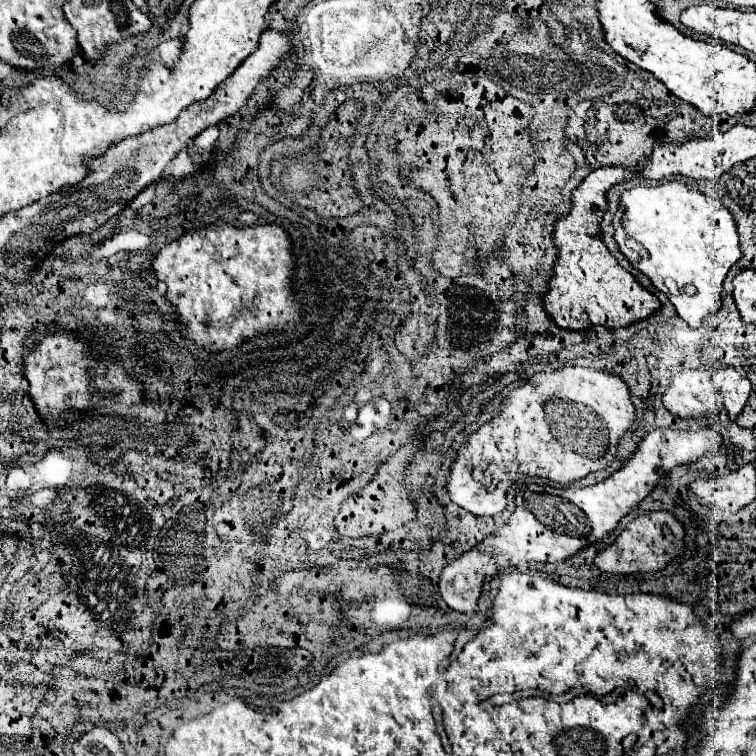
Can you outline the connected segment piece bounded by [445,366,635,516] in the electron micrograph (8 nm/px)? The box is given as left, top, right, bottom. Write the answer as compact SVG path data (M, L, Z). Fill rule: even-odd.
M563 366L559 370L535 372L523 386L509 390L499 412L485 426L463 440L455 466L447 476L447 496L451 502L475 516L501 514L507 506L505 492L521 476L541 476L567 484L605 468L615 458L617 442L631 426L633 418L635 408L629 398L629 388L617 374L581 366Z

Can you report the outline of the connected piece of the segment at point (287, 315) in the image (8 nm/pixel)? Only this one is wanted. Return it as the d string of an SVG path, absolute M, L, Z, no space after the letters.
M229 224L209 226L185 234L177 242L159 250L153 260L157 278L167 284L167 300L173 302L177 316L185 324L183 334L209 350L229 350L239 342L265 332L283 332L301 318L301 302L293 296L291 274L291 242L283 228L277 224L263 224L255 228L235 228Z

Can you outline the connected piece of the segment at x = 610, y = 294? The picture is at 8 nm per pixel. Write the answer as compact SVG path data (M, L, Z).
M625 168L593 170L571 192L571 210L555 220L551 240L559 252L553 262L553 274L547 280L547 292L543 294L543 310L561 328L585 330L589 322L609 328L627 326L655 314L661 306L659 300L635 280L635 276L619 266L599 238L599 222L607 208L605 192L625 178L631 178L631 172Z

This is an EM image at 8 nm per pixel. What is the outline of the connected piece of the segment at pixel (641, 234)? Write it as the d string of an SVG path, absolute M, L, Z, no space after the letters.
M667 182L661 186L635 186L625 190L619 198L619 210L613 218L615 242L625 258L643 272L657 290L665 292L677 314L691 326L699 328L703 318L715 314L721 308L723 280L729 268L741 258L739 238L731 212L719 202L701 192L687 188L683 182Z

